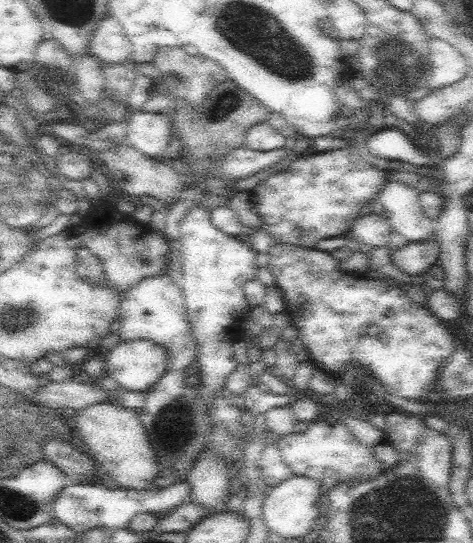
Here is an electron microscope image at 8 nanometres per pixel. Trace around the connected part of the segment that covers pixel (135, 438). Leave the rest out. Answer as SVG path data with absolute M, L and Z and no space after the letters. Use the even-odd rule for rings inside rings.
M113 401L95 403L91 407L77 409L77 414L72 416L70 423L82 435L83 443L97 465L99 477L114 481L117 487L123 489L147 491L152 487L160 467L137 409L127 408Z

